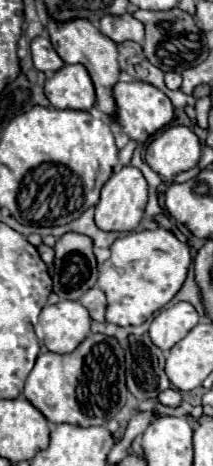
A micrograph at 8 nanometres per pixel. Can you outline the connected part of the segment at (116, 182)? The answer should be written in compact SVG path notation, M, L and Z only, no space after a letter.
M125 166L117 174L113 174L101 190L101 200L95 206L95 224L105 232L131 232L143 220L143 212L147 206L147 180L135 166Z

